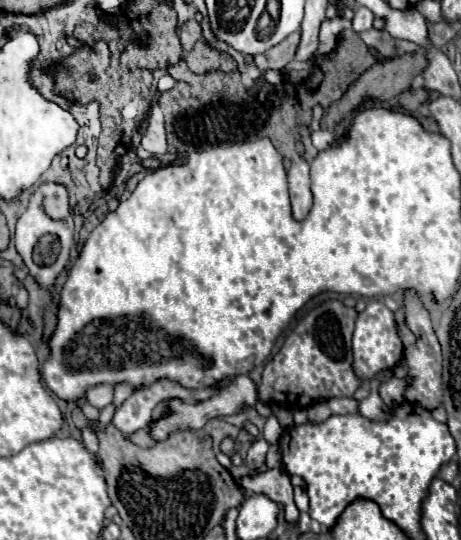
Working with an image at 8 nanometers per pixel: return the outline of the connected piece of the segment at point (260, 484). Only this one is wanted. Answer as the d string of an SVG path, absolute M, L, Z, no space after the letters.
M272 469L272 471L256 473L256 475L250 475L250 477L242 477L242 487L248 493L262 493L270 501L282 505L284 517L290 523L296 523L298 521L298 509L294 505L292 485L290 485L290 479L288 479L286 471Z

